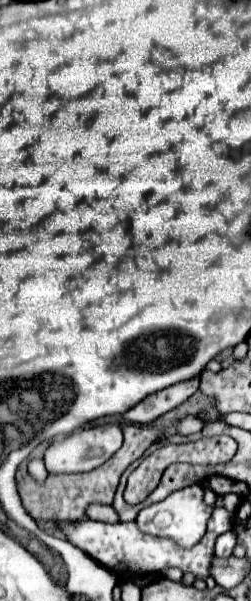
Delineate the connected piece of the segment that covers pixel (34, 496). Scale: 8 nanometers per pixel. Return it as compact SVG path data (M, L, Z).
M123 424L125 442L123 446L99 468L83 474L47 474L45 482L33 480L29 474L19 482L19 494L23 500L25 510L31 514L37 522L81 522L85 520L85 510L91 504L111 504L119 478L123 470L159 438L159 430L151 426L135 426L135 424Z

